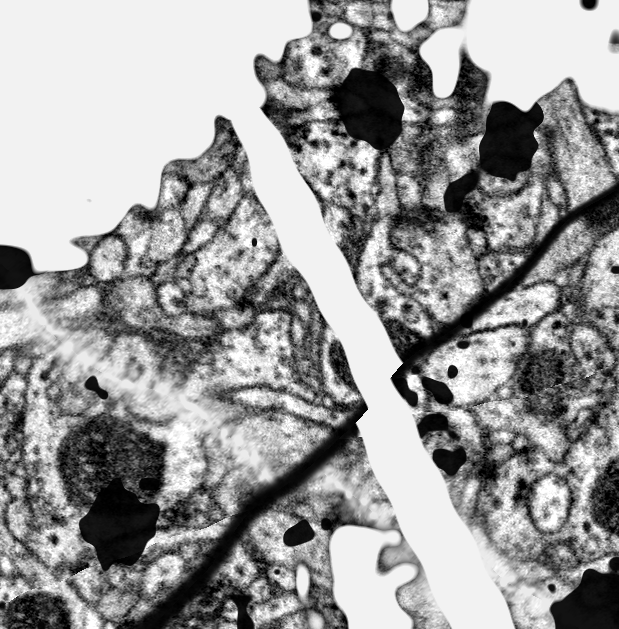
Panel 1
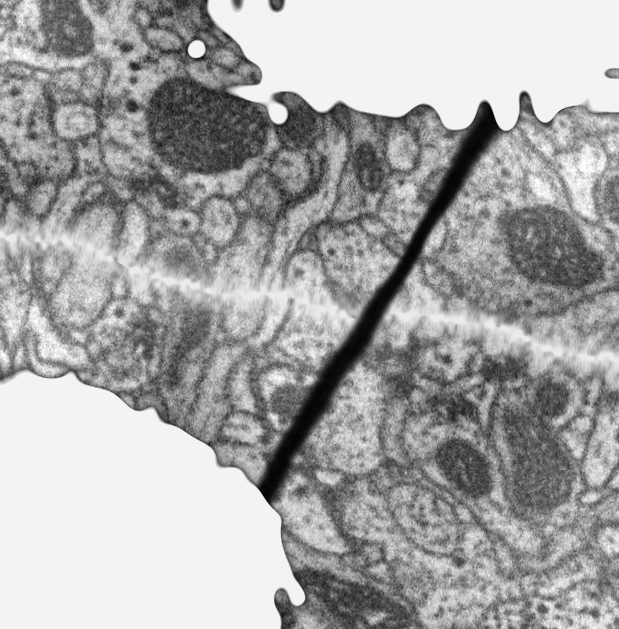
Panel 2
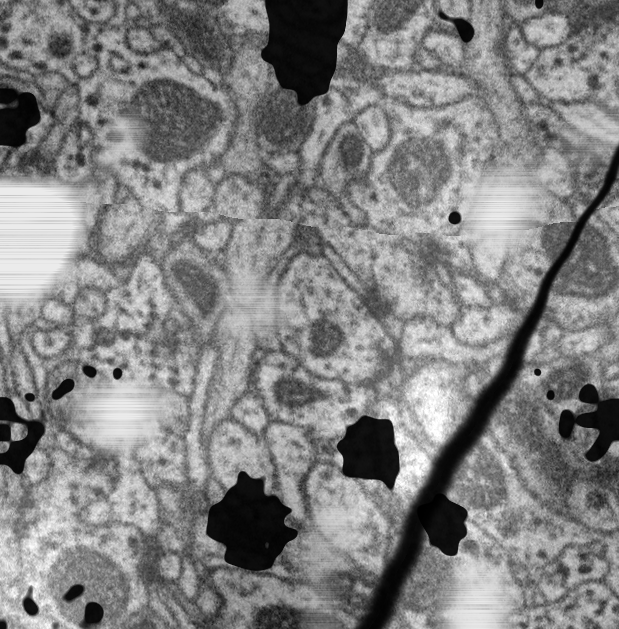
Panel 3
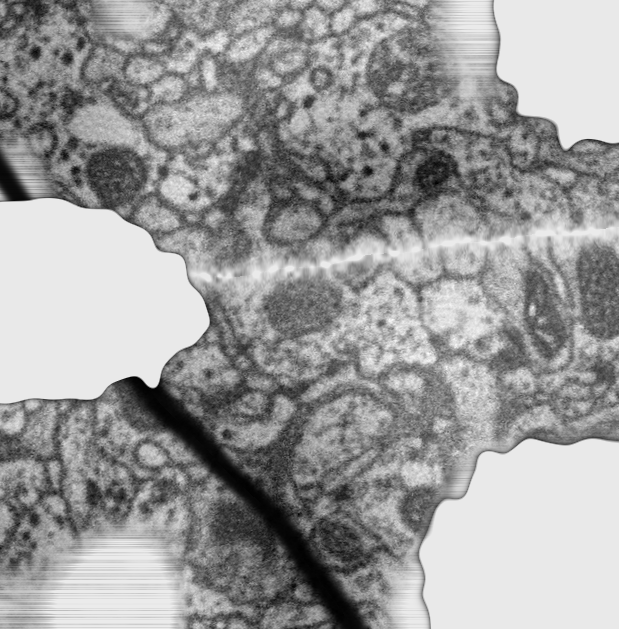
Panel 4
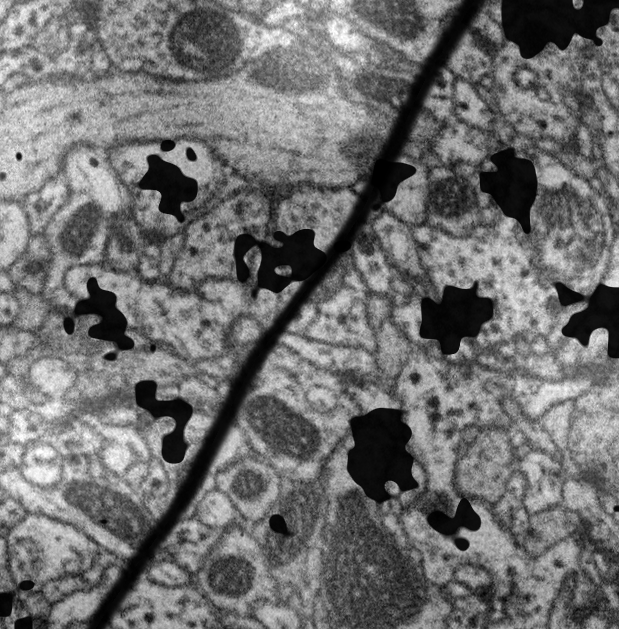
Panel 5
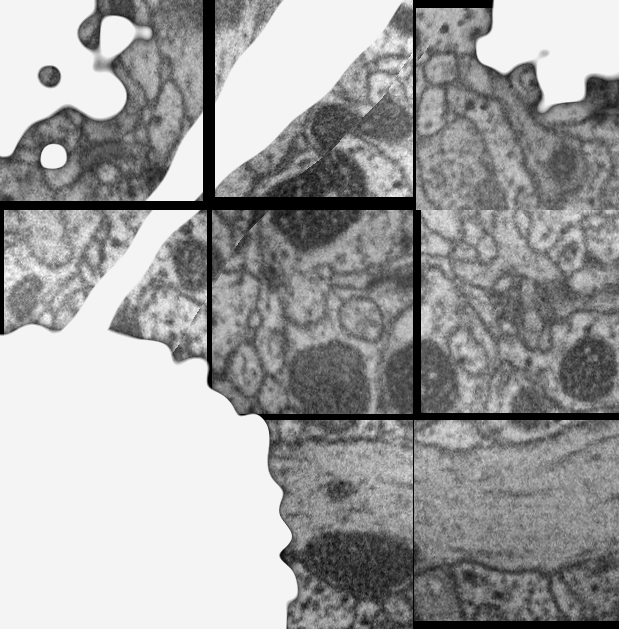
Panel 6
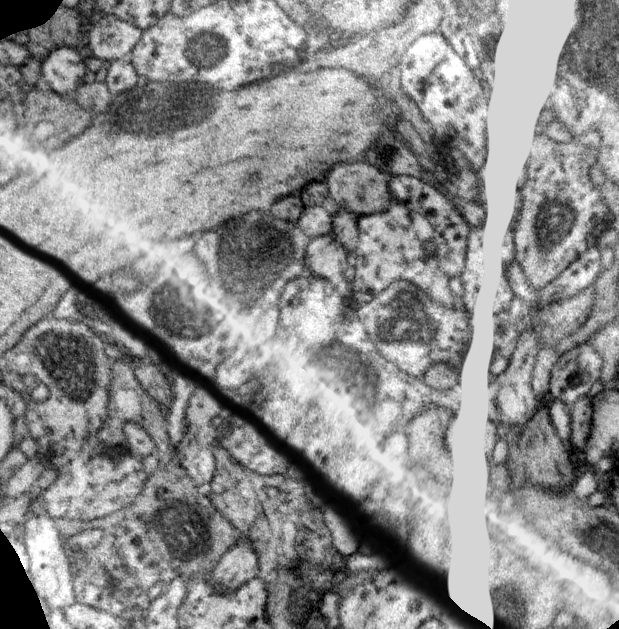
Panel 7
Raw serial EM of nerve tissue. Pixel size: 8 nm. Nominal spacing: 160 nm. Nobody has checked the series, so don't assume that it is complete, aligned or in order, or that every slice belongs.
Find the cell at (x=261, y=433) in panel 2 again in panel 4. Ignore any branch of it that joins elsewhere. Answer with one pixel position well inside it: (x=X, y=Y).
(x=401, y=230)

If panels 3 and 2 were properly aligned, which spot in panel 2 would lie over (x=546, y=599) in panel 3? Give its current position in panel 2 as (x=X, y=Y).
(x=540, y=602)

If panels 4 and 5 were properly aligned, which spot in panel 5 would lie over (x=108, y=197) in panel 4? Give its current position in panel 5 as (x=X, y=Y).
(x=409, y=511)

